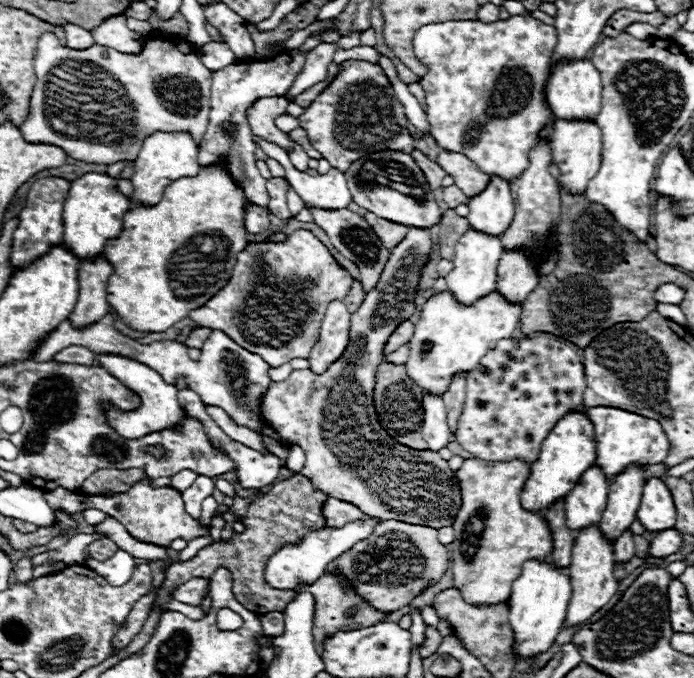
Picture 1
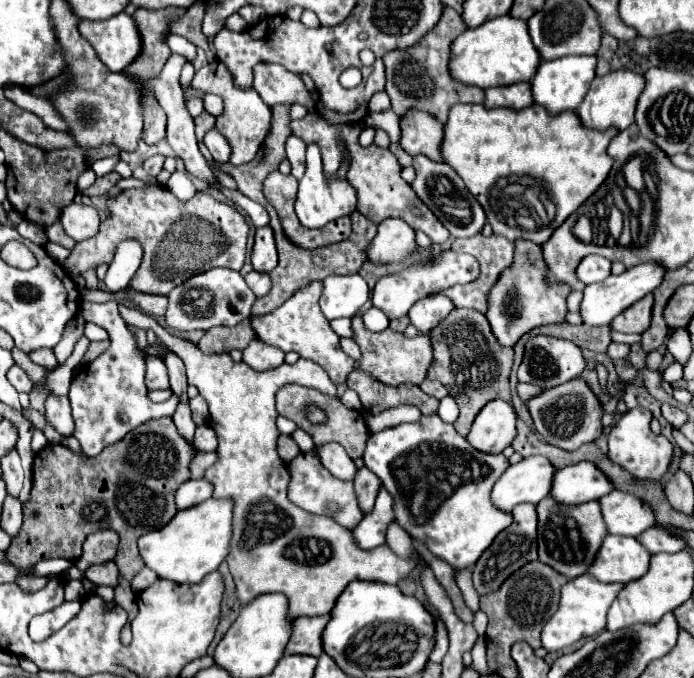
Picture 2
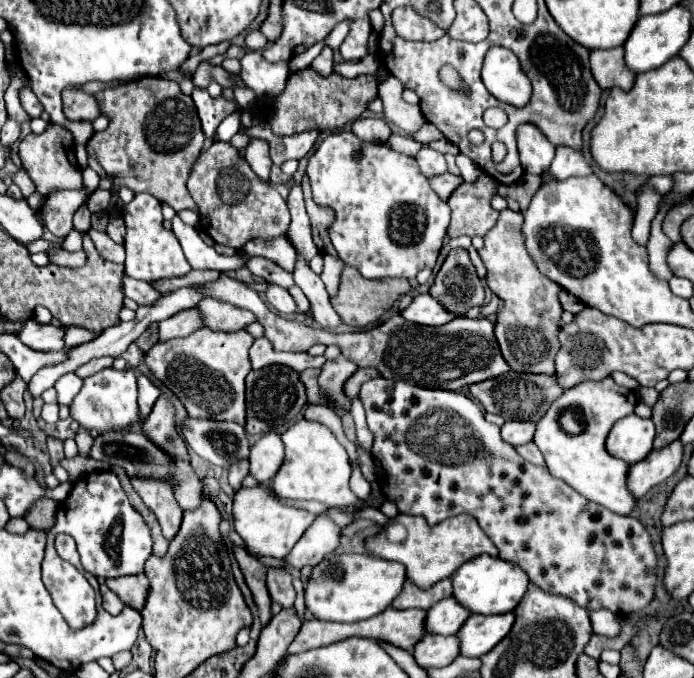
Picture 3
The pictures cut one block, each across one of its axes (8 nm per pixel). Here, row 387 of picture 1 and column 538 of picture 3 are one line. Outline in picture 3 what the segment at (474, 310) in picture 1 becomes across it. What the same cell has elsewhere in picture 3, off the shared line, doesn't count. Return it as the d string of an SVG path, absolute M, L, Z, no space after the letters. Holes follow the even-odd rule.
M606 378L602 382L582 382L580 386L566 390L548 408L548 412L536 422L536 434L534 434L534 444L544 454L546 468L550 470L552 476L564 480L568 486L578 490L588 500L592 500L616 514L624 514L624 516L628 516L632 512L632 508L636 506L634 496L626 490L628 464L618 458L612 458L604 448L604 440L606 440L612 424L616 420L632 414L636 404L638 404L636 392L614 384L612 378ZM568 408L578 410L578 420L582 426L580 434L564 432L558 422L560 414Z

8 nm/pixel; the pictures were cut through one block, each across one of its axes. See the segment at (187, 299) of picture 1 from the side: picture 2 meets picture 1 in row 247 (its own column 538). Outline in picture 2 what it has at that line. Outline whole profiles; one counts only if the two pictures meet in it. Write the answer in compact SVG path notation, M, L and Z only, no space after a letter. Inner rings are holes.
M456 104L450 108L448 122L444 124L440 152L442 160L456 170L466 188L484 208L494 234L512 242L530 240L534 244L544 244L552 232L606 180L612 168L612 158L606 154L606 148L616 132L616 128L608 128L604 132L588 130L580 124L574 112L562 112L552 118L536 104L524 110L486 110L482 104Z

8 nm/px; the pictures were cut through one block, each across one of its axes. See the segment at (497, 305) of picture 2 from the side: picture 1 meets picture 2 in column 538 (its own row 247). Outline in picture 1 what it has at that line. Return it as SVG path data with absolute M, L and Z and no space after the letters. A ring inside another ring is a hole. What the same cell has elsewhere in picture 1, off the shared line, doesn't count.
M296 230L282 244L250 242L238 254L236 268L224 290L212 296L202 308L192 310L190 318L200 326L222 330L238 346L260 354L276 368L294 358L310 356L328 304L342 300L350 292L350 286L350 272L334 260L328 248L312 232Z

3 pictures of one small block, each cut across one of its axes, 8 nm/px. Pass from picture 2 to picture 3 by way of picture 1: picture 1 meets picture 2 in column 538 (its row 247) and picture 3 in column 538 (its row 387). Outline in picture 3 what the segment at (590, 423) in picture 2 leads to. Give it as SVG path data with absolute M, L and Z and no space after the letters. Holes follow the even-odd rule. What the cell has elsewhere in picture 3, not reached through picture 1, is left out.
M510 208L502 210L496 226L484 236L484 248L478 254L488 268L486 284L504 300L496 320L496 338L504 360L516 372L552 376L554 356L560 348L556 334L562 316L562 306L558 302L558 292L562 288L536 270L520 236L522 222L522 212L514 212Z

